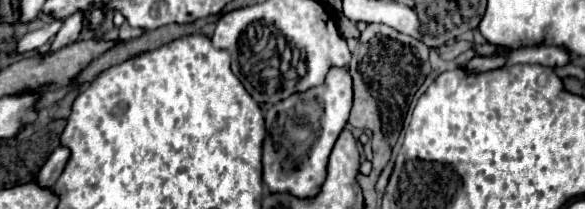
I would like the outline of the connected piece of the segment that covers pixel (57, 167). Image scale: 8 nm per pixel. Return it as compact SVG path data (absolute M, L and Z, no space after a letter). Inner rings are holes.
M59 146L59 148L51 154L51 158L45 162L43 170L41 170L39 176L37 176L37 182L39 182L41 186L53 186L53 184L57 182L57 178L61 176L61 172L65 170L65 164L67 164L69 156L71 156L69 148Z

